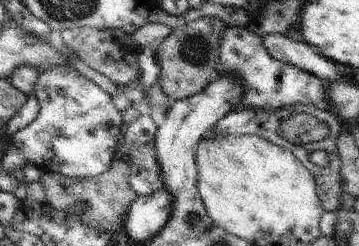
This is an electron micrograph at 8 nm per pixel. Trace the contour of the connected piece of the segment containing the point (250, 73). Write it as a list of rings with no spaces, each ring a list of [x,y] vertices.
[[[228,26],[222,30],[220,44],[220,64],[216,74],[223,71],[235,71],[244,80],[244,92],[241,102],[233,111],[243,109],[263,109],[276,111],[277,109],[297,103],[313,103],[323,110],[329,108],[326,87],[328,83],[306,70],[297,68],[291,63],[284,63],[274,59],[263,46],[262,36],[258,32],[251,32],[250,28]]]

